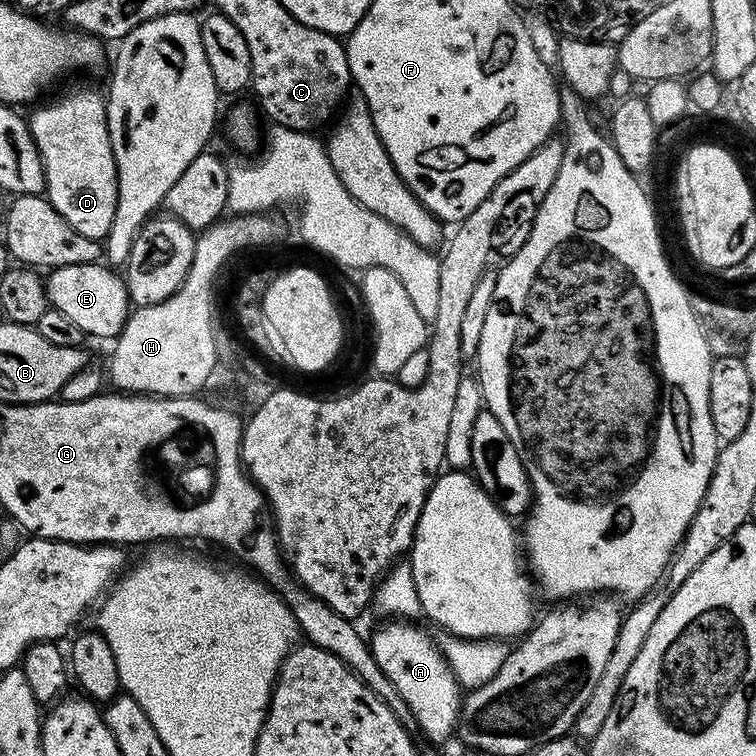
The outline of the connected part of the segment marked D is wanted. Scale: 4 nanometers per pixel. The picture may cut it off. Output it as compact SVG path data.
M96 92L76 94L68 97L66 100L58 101L57 104L50 105L49 108L40 108L33 116L30 116L30 127L32 136L36 140L36 149L40 151L40 160L44 163L46 198L52 203L54 210L58 210L58 214L62 214L62 218L66 222L70 222L70 226L74 226L74 230L78 230L78 234L86 234L86 238L90 238L91 240L103 241L105 239L104 235L107 237L112 231L118 190L116 189L116 163L114 162L112 143L110 142L110 134L108 133L108 110L101 93L100 96Z

